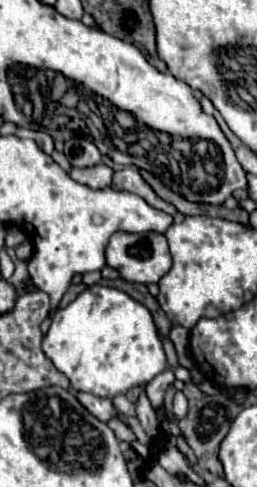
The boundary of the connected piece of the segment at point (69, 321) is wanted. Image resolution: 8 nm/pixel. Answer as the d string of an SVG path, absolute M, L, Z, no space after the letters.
M100 284L88 286L66 308L56 310L52 324L42 340L42 350L52 360L52 364L70 380L72 390L90 392L100 398L114 398L118 394L126 394L130 388L144 386L168 368L162 340L158 338L150 310L130 298L126 292Z

